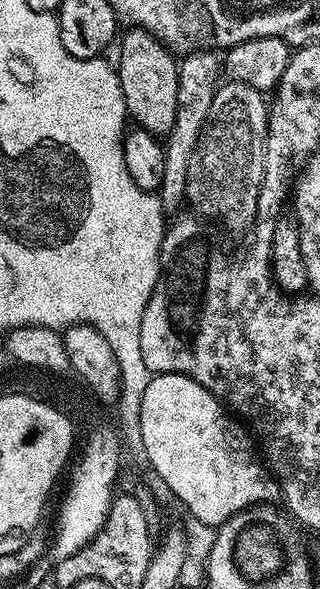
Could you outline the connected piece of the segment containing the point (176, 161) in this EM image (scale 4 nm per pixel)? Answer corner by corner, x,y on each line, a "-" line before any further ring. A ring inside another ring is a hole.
192,50
189,54
186,54
184,57
180,60
180,66
179,66
179,77
178,77
178,91
177,91
177,114
176,118
173,123
173,129
167,136
167,138
164,140
164,150
163,154
165,155
165,170
164,170
164,178
162,179
162,186
157,190
159,197
162,199
162,209
164,214
167,215
173,215
176,211
177,202
179,201
179,197
181,197
181,192
185,189
185,176
188,172
189,167
189,161
192,159
193,155
193,148
197,145
197,139
200,137
200,131
201,127
204,126
205,121
207,120
209,108
212,107
212,101
213,101
213,95
215,94
215,90
218,88
219,85
219,73
221,77
221,72
225,63
224,56
218,51
218,50

